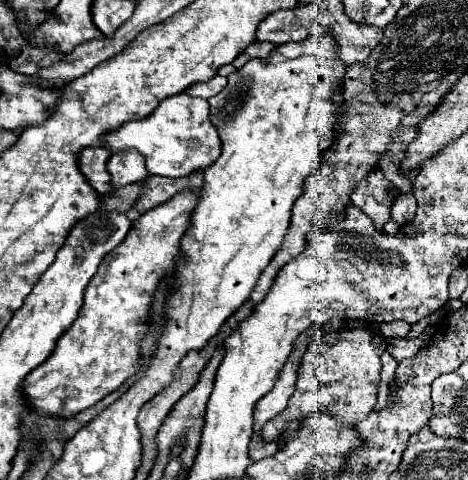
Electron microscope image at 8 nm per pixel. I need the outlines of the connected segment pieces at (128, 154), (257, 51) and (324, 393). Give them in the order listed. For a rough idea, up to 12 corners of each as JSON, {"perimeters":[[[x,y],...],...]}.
{"perimeters":[[[119,150],[107,164],[111,186],[149,176],[137,150]],[[255,42],[245,54],[235,58],[233,66],[241,68],[249,58],[263,58],[261,54],[271,54],[275,44]],[[335,330],[305,352],[287,408],[261,428],[313,412],[361,422],[377,404],[387,340]]]}

